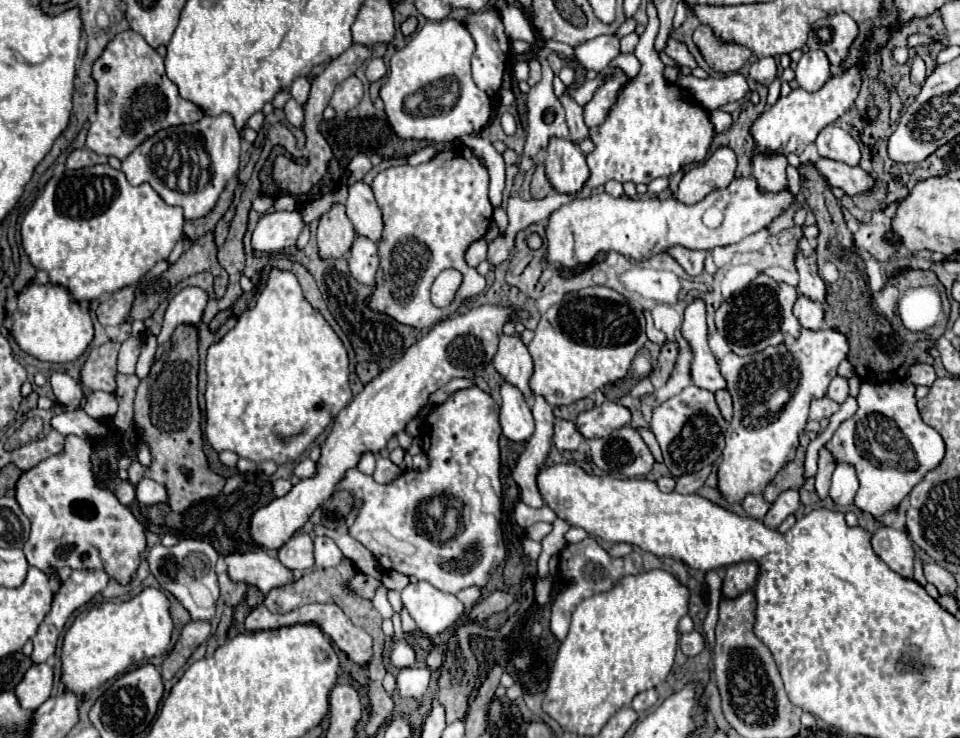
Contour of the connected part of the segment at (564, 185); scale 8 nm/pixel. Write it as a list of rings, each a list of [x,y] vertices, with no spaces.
[[[550,139],[546,149],[546,177],[560,193],[580,193],[590,177],[586,157],[580,147],[568,139]]]

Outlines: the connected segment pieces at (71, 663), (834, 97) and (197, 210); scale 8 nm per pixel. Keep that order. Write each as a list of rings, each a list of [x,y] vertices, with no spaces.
[[[144,587],[138,595],[122,603],[104,602],[83,611],[74,619],[72,627],[64,635],[62,645],[62,683],[66,689],[74,693],[86,695],[92,689],[100,687],[112,677],[126,673],[130,667],[138,667],[152,657],[160,657],[166,653],[172,635],[172,615],[170,615],[170,601],[168,595],[156,587]]]
[[[848,69],[846,73],[842,73],[838,77],[830,77],[828,83],[816,93],[808,93],[804,89],[794,89],[788,97],[780,97],[776,101],[776,105],[768,107],[752,123],[750,133],[756,141],[754,149],[758,153],[764,153],[764,155],[770,155],[770,153],[800,155],[808,145],[814,143],[820,129],[834,123],[838,117],[842,117],[850,109],[850,105],[858,97],[858,91],[860,91],[860,73],[858,73],[858,69]]]
[[[222,113],[218,117],[204,115],[198,123],[168,127],[152,135],[122,161],[122,171],[128,183],[148,183],[168,205],[182,207],[186,219],[202,219],[214,209],[226,183],[238,173],[238,165],[240,133],[236,131],[232,117]]]

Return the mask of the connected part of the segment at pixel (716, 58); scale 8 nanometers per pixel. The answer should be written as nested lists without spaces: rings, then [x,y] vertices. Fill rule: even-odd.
[[[700,25],[694,31],[692,39],[694,39],[698,51],[702,53],[704,61],[716,73],[722,73],[722,75],[740,71],[740,67],[752,57],[752,53],[748,53],[748,49],[744,49],[740,45],[720,45],[720,41],[716,41],[716,37],[712,37],[712,29],[708,29],[706,25]]]

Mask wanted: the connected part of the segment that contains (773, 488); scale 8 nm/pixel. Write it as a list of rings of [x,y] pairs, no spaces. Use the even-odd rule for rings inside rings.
[[[806,447],[804,451],[798,449],[796,453],[796,459],[790,461],[770,483],[768,487],[764,489],[764,499],[768,503],[774,503],[776,497],[784,491],[784,489],[800,489],[804,485],[804,453],[806,453]]]

